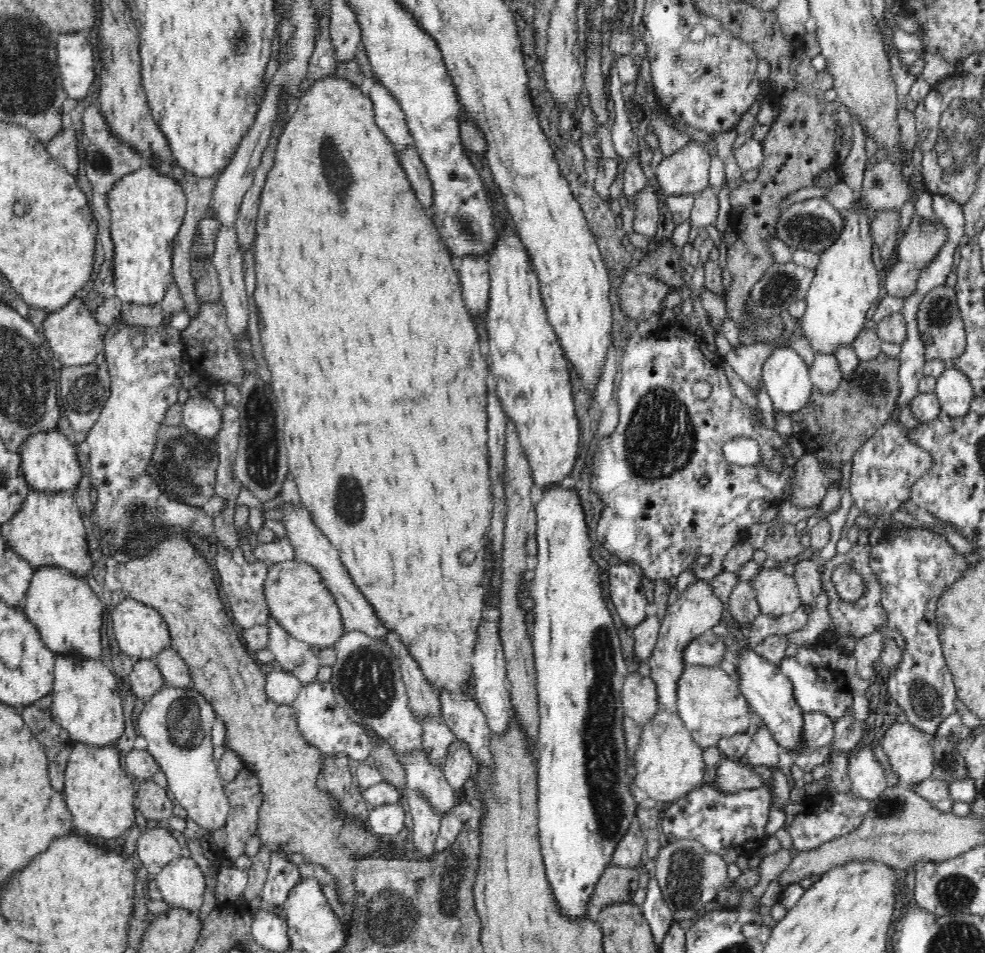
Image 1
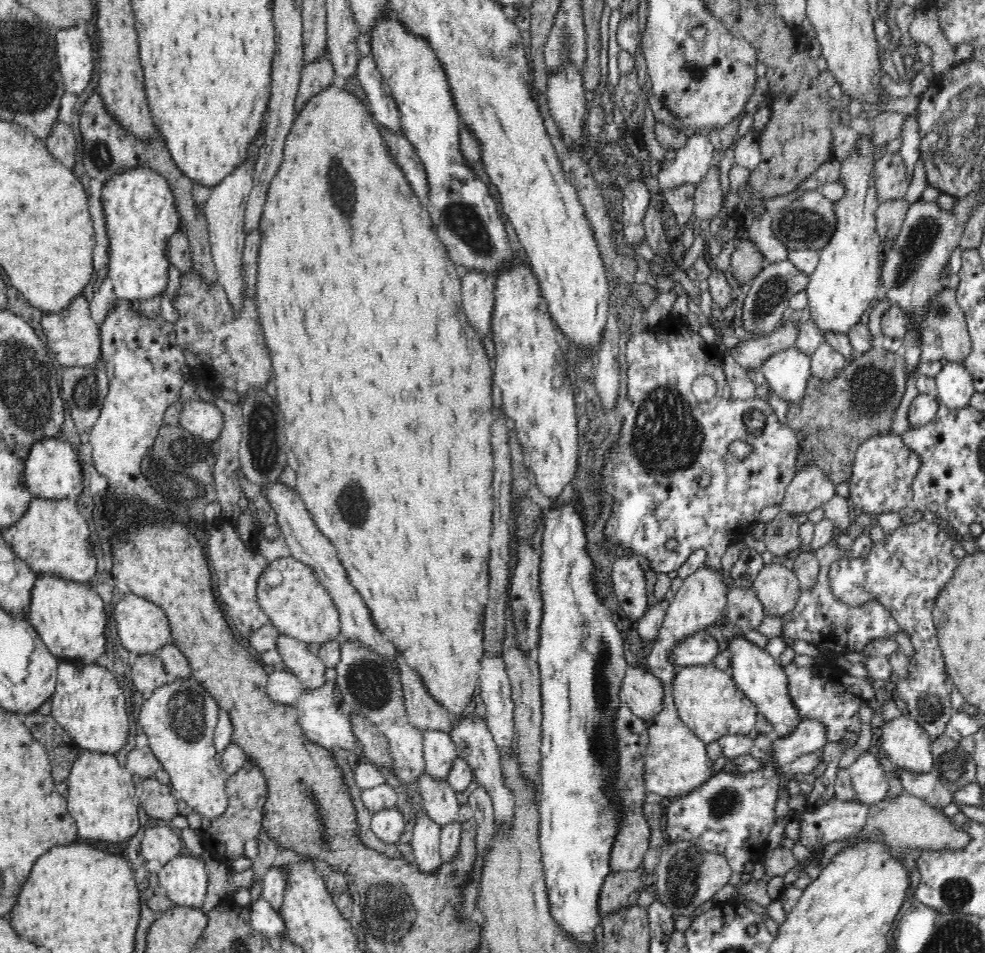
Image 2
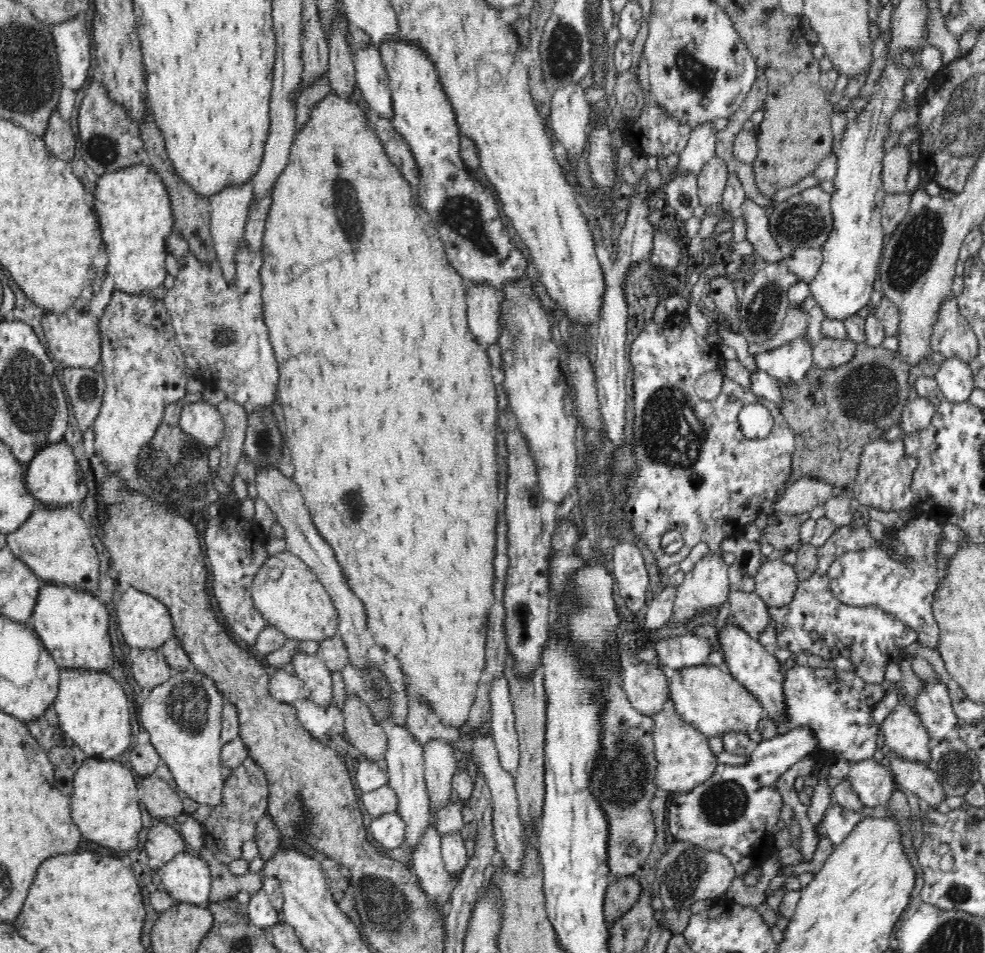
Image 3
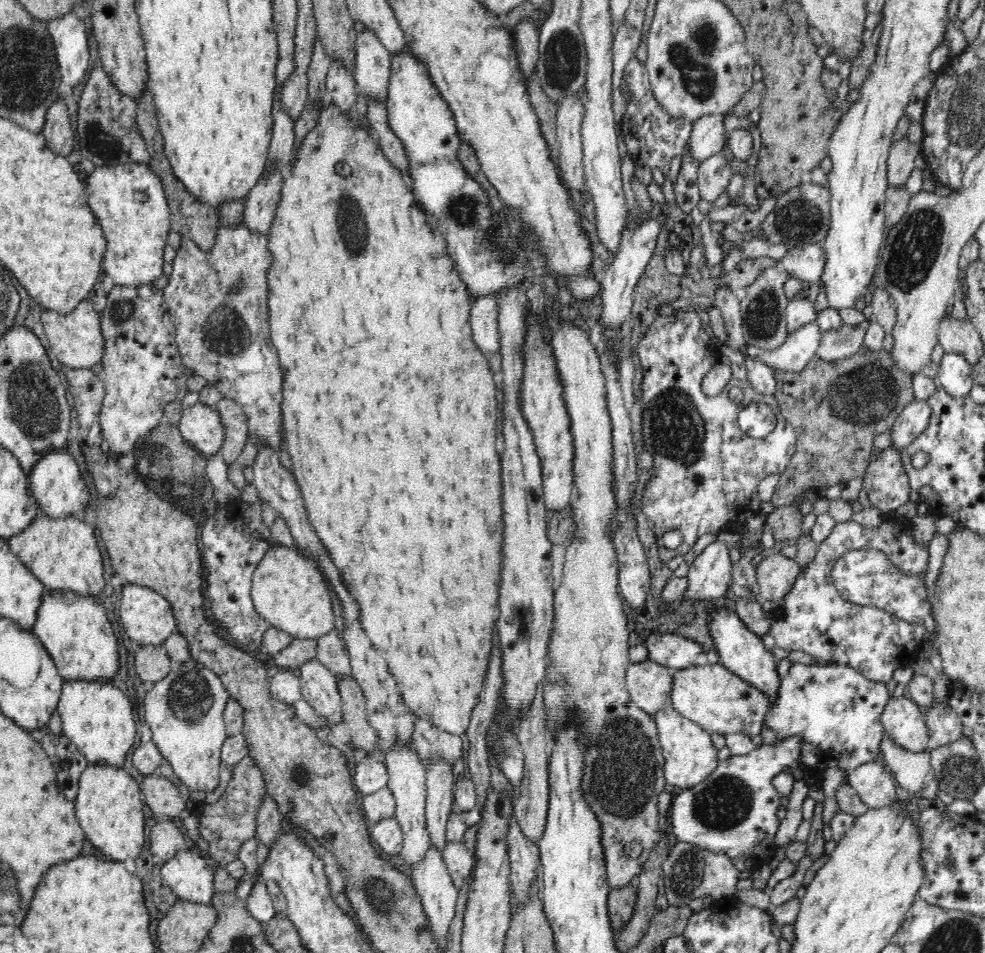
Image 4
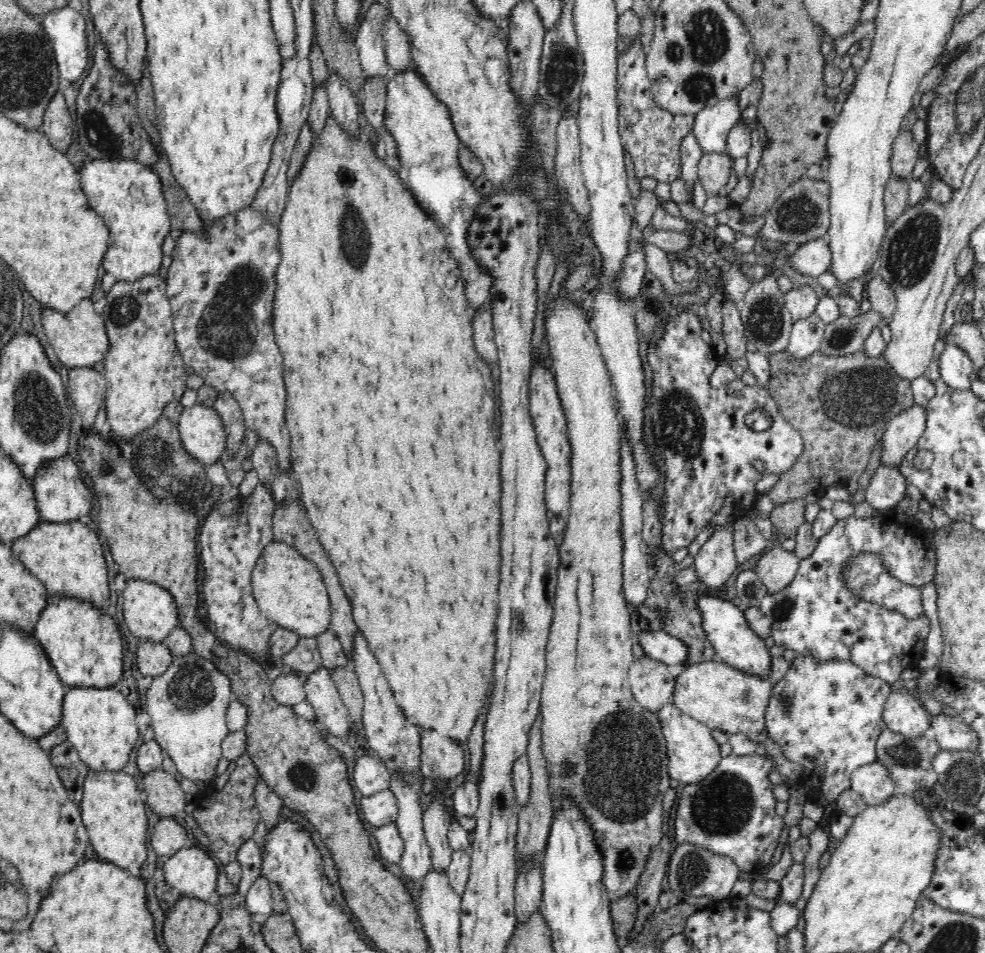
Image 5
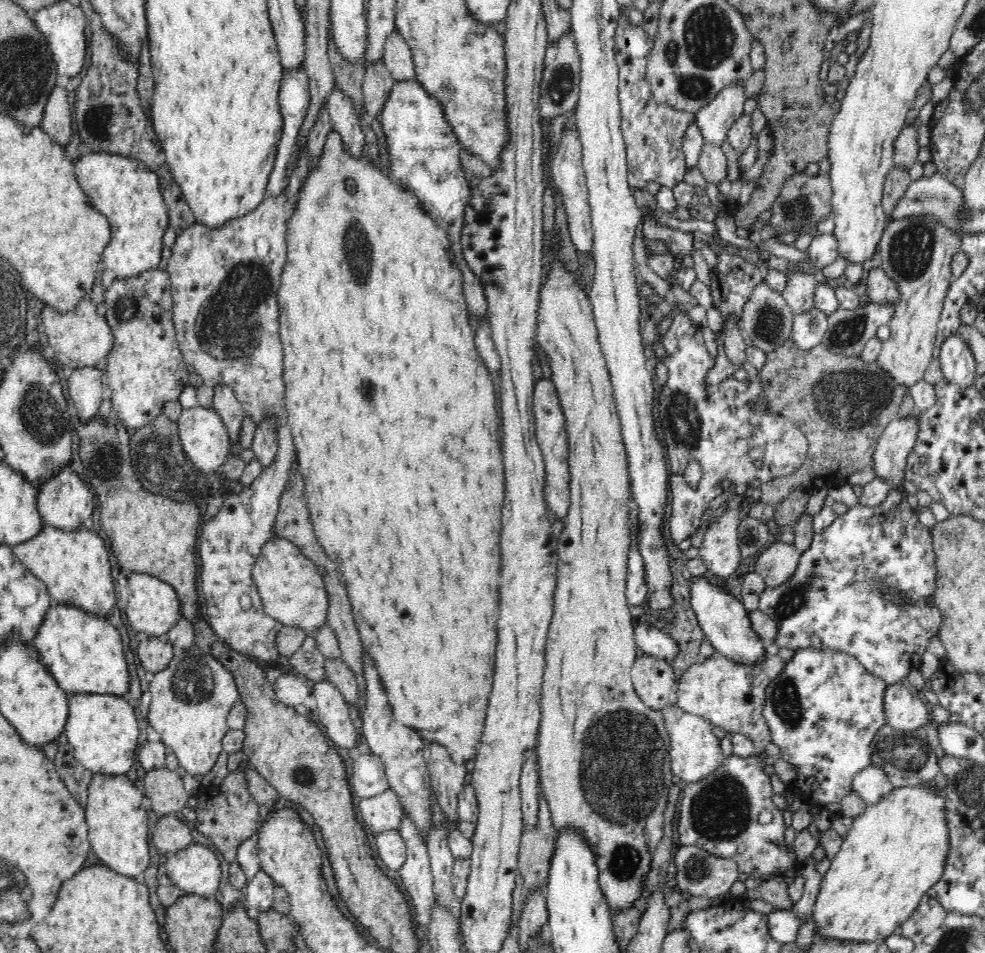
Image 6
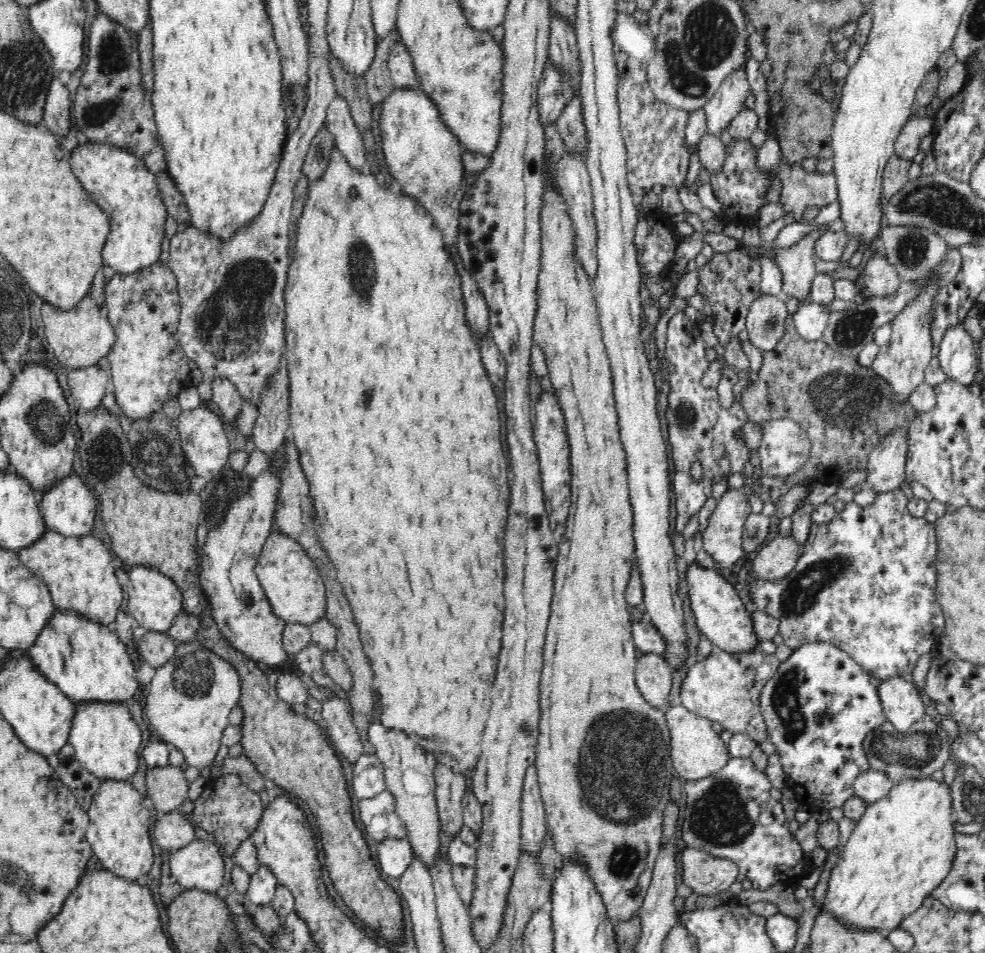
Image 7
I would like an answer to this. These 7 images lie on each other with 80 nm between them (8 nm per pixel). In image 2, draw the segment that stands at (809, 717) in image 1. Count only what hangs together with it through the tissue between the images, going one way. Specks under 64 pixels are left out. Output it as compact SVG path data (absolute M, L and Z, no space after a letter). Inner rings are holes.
M804 718L786 738L776 737L773 742L773 762L786 770L791 762L799 761L801 754L823 749L826 743L826 727L819 720Z

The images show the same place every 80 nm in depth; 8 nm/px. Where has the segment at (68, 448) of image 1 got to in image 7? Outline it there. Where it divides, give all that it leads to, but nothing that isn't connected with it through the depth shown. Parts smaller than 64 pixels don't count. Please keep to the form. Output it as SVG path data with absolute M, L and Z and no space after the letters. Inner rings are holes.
M75 472L61 478L50 490L38 495L38 509L47 528L64 536L91 534L96 516L96 495L83 478Z

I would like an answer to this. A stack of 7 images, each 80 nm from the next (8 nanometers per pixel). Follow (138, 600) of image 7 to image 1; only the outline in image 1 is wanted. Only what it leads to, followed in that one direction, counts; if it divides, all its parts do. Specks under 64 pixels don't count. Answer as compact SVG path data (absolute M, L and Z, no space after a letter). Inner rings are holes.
M129 596L114 605L112 609L113 633L118 643L120 651L125 655L139 660L151 659L154 655L162 652L163 649L170 648L170 633L168 625L162 615L150 605L144 605Z

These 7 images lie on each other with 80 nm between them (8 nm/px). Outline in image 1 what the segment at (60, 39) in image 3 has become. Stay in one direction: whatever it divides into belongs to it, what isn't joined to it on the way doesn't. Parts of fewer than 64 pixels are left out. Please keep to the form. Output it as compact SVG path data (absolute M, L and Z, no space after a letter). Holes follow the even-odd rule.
M64 34L58 38L58 66L67 97L76 102L88 94L96 72L94 50L86 34Z

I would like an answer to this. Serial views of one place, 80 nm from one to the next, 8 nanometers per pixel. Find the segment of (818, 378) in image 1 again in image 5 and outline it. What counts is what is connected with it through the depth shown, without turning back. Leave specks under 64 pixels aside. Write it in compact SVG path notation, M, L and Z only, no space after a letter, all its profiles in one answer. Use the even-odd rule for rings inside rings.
M872 309L854 318L841 315L825 326L818 352L828 357L858 353L863 350L864 341L872 332L872 328L881 325L882 317Z

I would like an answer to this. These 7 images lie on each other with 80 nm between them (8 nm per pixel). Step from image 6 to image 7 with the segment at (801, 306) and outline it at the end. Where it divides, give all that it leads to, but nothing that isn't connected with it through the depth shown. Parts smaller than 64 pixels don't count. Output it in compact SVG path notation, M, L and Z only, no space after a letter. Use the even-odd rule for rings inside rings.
M824 229L814 230L784 253L776 253L776 262L783 274L782 296L798 301L798 308L810 303L809 292L818 270L814 267L814 242Z

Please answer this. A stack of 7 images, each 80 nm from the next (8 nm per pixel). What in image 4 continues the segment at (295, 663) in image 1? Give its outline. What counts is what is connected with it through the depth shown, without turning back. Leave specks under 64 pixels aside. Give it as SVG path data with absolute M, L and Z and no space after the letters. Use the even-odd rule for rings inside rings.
M316 658L302 662L299 670L303 699L331 722L343 722L341 694L335 674Z

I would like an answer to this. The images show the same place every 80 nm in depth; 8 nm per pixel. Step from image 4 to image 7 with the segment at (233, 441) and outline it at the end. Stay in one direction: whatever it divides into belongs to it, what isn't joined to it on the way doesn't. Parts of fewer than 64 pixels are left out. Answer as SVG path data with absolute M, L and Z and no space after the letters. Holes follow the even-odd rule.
M226 378L212 381L212 403L221 411L220 417L225 425L236 426L242 411L243 399L232 382Z

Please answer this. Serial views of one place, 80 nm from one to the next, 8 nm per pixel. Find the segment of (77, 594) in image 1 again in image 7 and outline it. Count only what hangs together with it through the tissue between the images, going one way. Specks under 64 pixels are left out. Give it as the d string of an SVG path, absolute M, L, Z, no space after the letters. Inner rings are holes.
M55 608L52 618L26 650L35 666L70 700L124 702L138 690L138 677L126 646L108 624L92 622L75 610Z

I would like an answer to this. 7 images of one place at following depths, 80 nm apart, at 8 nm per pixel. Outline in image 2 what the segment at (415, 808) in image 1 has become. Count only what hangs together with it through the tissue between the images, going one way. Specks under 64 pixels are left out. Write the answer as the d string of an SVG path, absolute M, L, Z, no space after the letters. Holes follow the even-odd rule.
M424 808L416 812L413 824L410 845L413 848L416 865L426 874L434 873L443 864L439 851L441 826L428 816Z

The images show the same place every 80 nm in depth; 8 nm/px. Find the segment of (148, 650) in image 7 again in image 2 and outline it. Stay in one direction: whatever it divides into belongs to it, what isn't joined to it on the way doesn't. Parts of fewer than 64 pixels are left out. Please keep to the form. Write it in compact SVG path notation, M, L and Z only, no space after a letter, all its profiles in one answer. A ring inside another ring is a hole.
M157 655L139 657L132 665L132 680L144 698L150 697L154 690L171 681Z

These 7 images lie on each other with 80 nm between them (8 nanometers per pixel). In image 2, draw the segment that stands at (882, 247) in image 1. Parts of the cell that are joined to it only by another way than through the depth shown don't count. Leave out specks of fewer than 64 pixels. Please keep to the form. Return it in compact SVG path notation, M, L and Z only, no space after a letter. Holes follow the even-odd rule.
M905 199L886 201L876 208L876 231L886 251L895 240L903 225L908 207Z

